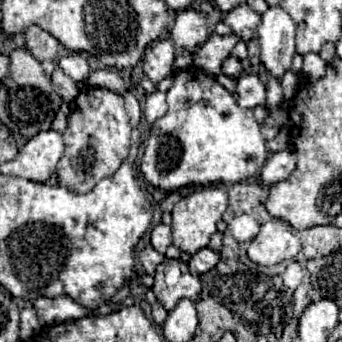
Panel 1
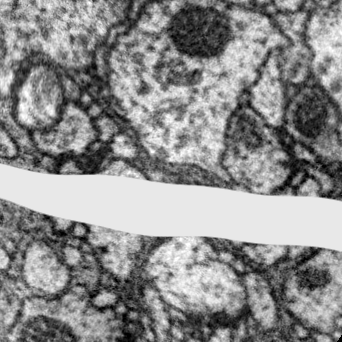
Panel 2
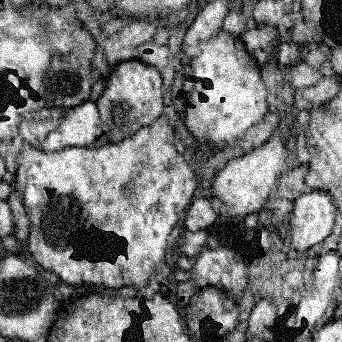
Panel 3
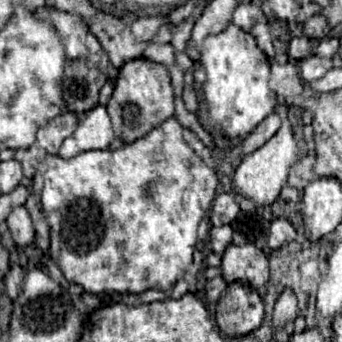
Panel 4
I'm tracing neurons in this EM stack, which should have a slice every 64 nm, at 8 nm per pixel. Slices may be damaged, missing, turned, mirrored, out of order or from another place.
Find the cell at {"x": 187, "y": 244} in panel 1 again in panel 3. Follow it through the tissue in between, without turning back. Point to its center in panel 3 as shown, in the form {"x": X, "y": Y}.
{"x": 243, "y": 185}

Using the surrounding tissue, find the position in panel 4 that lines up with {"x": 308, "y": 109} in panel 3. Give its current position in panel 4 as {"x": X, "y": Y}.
{"x": 316, "y": 99}

